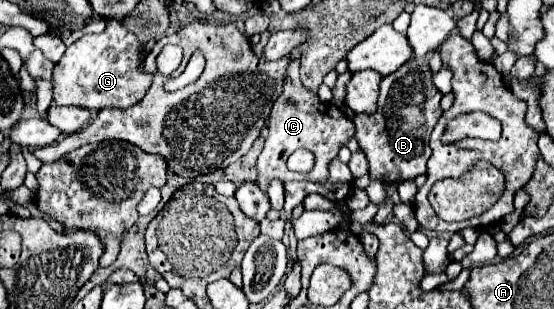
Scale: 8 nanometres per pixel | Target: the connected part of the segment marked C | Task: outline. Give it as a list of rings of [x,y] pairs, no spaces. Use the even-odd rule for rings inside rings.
[[[294,58],[292,66],[288,68],[288,78],[286,78],[286,84],[284,84],[284,92],[274,102],[272,112],[270,112],[268,138],[266,138],[264,150],[260,152],[260,156],[256,160],[256,168],[258,168],[258,180],[256,180],[256,184],[260,186],[262,192],[268,190],[268,186],[270,186],[272,180],[280,180],[280,182],[290,182],[290,180],[326,182],[328,180],[328,166],[330,166],[330,162],[338,156],[340,148],[346,146],[346,142],[356,136],[354,122],[348,120],[340,108],[336,108],[334,104],[322,104],[320,98],[318,98],[318,94],[312,92],[312,90],[308,90],[302,84],[302,80],[298,76],[298,64],[300,64],[300,60]],[[298,148],[308,148],[316,156],[316,166],[306,176],[290,172],[286,168],[288,156],[294,150],[298,150]]]

